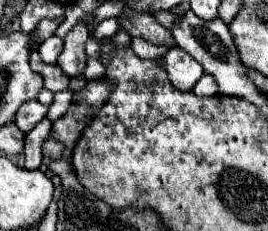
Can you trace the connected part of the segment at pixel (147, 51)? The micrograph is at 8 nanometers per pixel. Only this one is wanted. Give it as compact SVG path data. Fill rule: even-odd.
M132 38L130 42L130 48L140 56L140 58L158 58L158 56L164 56L168 52L166 46L156 46L148 40L142 40L142 38Z

